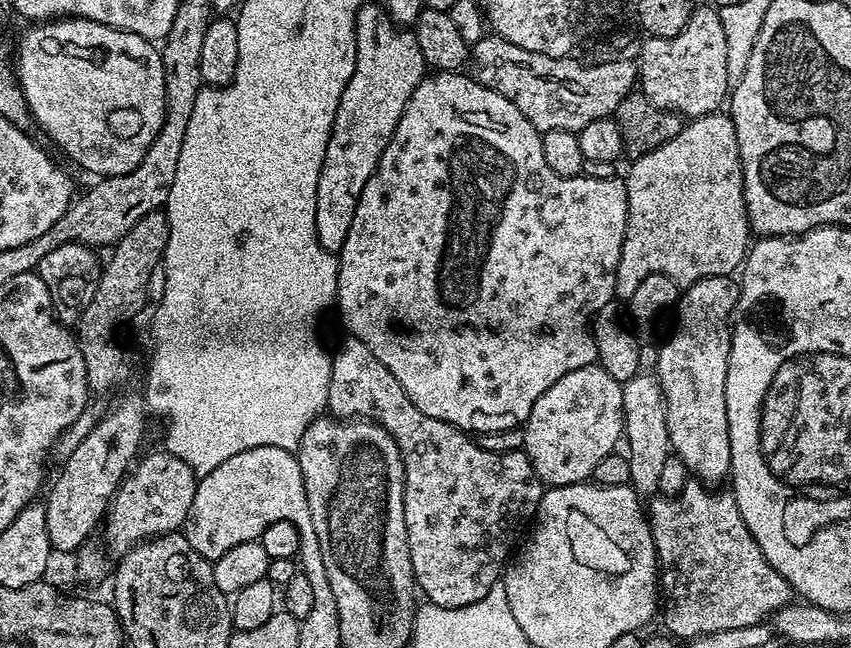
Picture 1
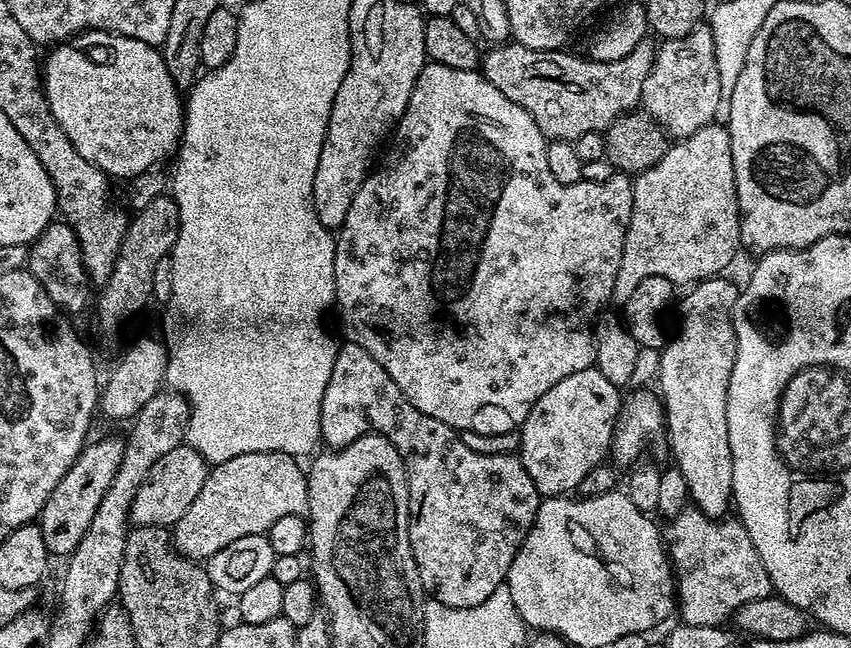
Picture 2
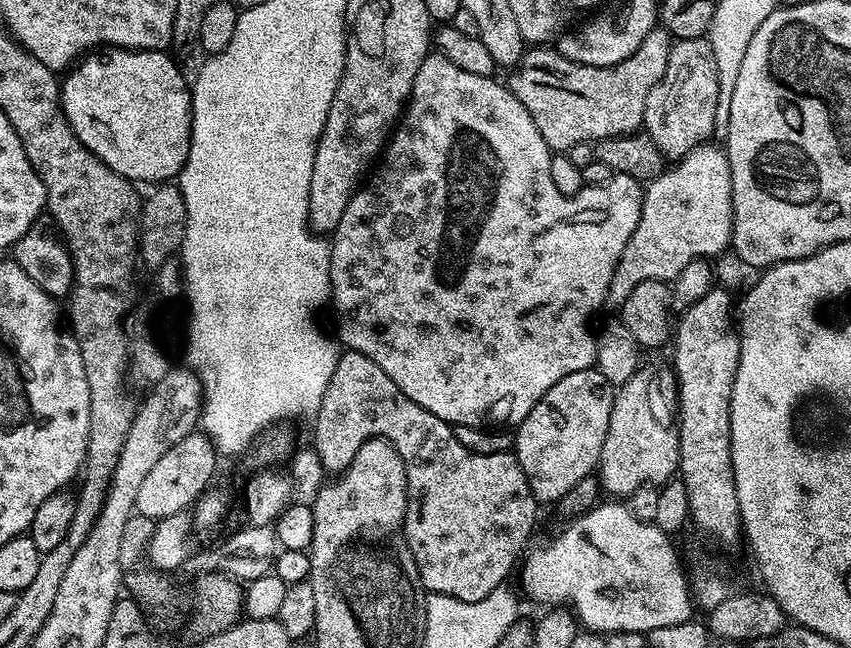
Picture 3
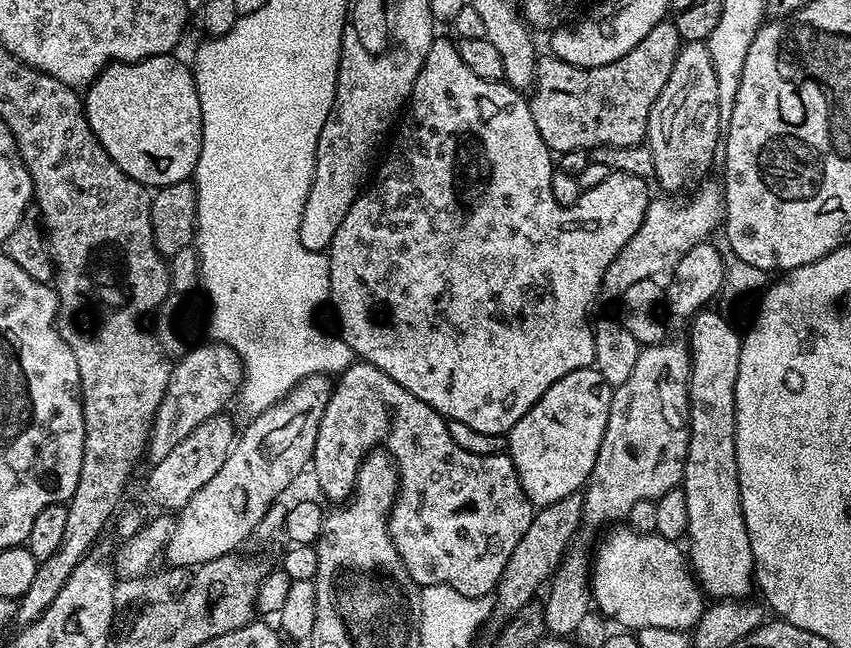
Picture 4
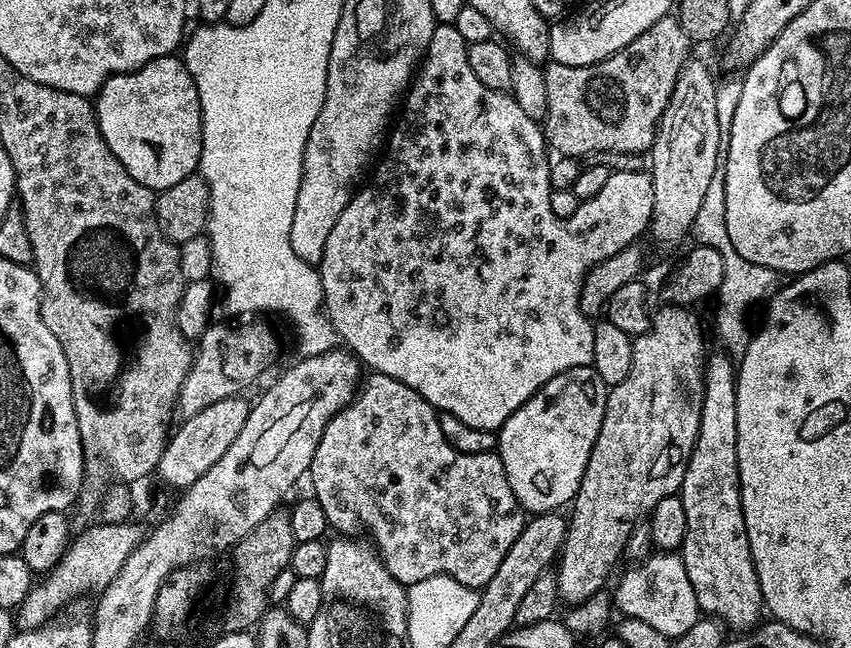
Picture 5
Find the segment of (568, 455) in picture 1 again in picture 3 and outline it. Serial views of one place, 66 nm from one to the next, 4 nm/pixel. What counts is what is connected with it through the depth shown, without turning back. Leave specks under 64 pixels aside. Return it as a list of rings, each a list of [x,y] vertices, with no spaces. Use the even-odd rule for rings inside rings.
[[[595,367],[578,370],[578,374],[566,374],[562,382],[550,386],[546,394],[526,414],[526,418],[514,432],[514,455],[522,466],[526,478],[530,482],[530,490],[541,505],[555,505],[566,494],[566,490],[574,490],[582,478],[593,475],[597,471],[602,454],[602,442],[606,442],[606,430],[610,426],[610,410],[614,385],[606,382]]]

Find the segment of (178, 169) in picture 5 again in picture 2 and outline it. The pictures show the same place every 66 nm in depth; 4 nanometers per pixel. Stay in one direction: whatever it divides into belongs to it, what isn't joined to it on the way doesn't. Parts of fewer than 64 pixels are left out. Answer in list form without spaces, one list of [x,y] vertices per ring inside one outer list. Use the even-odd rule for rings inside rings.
[[[90,31],[81,32],[73,36],[71,40],[65,40],[55,45],[49,52],[52,53],[49,54],[48,61],[45,59],[42,64],[44,97],[48,100],[48,108],[54,114],[58,126],[62,126],[62,130],[66,130],[66,138],[70,138],[74,150],[78,150],[78,154],[82,154],[82,158],[86,158],[86,162],[98,165],[103,172],[108,173],[109,177],[125,176],[125,178],[131,178],[141,176],[144,172],[153,171],[159,165],[156,164],[159,160],[166,159],[168,155],[171,157],[179,149],[184,131],[186,104],[182,99],[181,89],[177,88],[174,78],[170,78],[170,70],[166,70],[164,53],[159,47],[146,42],[138,42],[129,36],[119,36],[116,32]]]

